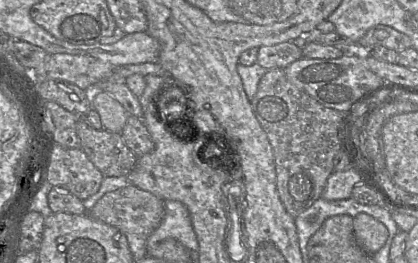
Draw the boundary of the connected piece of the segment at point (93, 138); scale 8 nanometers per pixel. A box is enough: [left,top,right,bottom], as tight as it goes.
[76,120,138,177]

